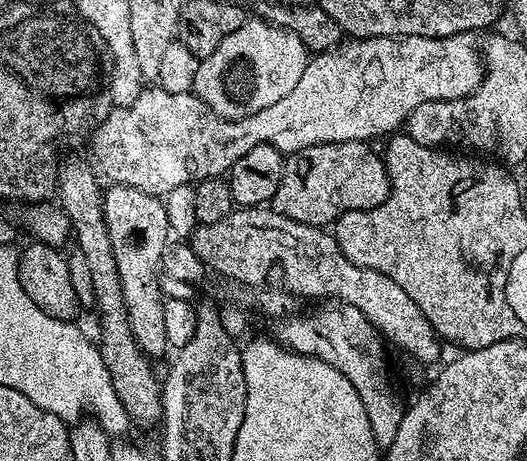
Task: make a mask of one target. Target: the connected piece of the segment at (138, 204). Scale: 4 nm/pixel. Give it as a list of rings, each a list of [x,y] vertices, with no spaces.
[[[112,184],[109,189],[104,192],[104,217],[122,282],[124,308],[128,311],[130,330],[136,344],[146,356],[155,358],[169,351],[162,315],[166,297],[160,277],[164,250],[170,243],[166,206],[161,197],[134,190],[125,184]]]

